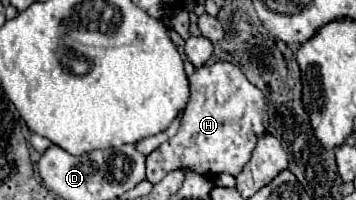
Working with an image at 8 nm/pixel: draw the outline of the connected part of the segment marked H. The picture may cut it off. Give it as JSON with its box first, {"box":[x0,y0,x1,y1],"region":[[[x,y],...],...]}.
{"box":[147,61,269,183],"region":[[[217,61],[213,65],[203,65],[197,67],[193,75],[189,75],[189,87],[191,87],[191,99],[187,107],[183,109],[181,115],[181,125],[175,137],[169,141],[161,143],[151,155],[147,155],[147,181],[159,183],[169,171],[175,171],[179,167],[189,167],[191,171],[199,175],[219,175],[219,173],[229,173],[237,175],[241,167],[249,161],[249,155],[253,151],[253,143],[257,137],[257,131],[265,131],[269,125],[269,115],[267,115],[267,99],[265,95],[247,81],[239,65],[227,63],[227,61]]]}

